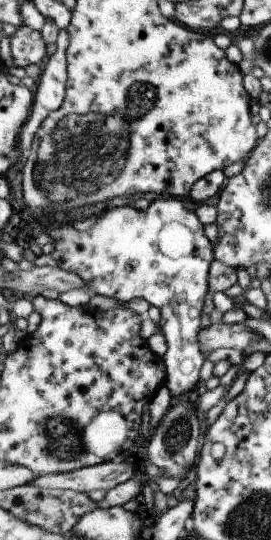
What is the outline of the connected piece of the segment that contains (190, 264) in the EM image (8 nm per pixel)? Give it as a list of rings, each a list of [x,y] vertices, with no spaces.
[[[215,170],[196,183],[188,199],[173,197],[155,200],[147,212],[117,206],[115,210],[111,208],[82,221],[70,217],[61,222],[43,220],[46,234],[55,242],[54,249],[47,255],[36,255],[32,262],[35,267],[59,267],[82,276],[93,294],[101,294],[126,303],[135,298],[143,298],[149,305],[157,307],[161,312],[159,323],[167,342],[167,352],[163,356],[167,371],[166,385],[174,398],[195,392],[201,368],[205,364],[205,354],[201,352],[199,344],[199,332],[202,330],[201,313],[209,292],[209,275],[213,260],[216,259],[216,246],[205,234],[205,225],[199,220],[197,209],[202,202],[220,194],[226,186],[223,184],[225,178],[228,177],[223,170]]]

